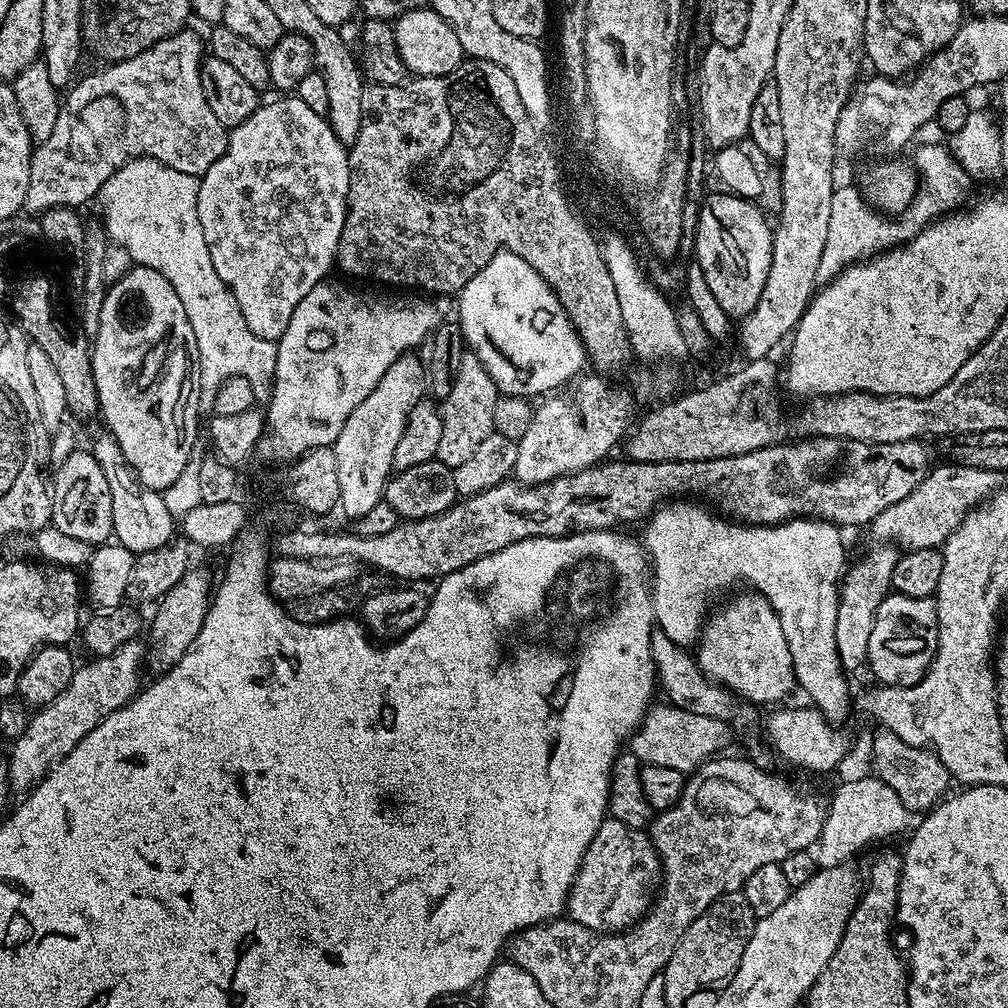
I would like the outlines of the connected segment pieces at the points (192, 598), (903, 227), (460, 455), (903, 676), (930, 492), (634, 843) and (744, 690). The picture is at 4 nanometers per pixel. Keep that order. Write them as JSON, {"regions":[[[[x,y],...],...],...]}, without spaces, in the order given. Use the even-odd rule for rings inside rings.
{"regions":[[[[192,566],[182,578],[182,582],[178,582],[178,586],[174,586],[174,590],[170,590],[164,595],[164,599],[159,601],[157,608],[160,609],[157,610],[156,617],[152,620],[152,648],[150,644],[146,652],[146,664],[147,667],[150,666],[153,668],[153,673],[159,674],[173,668],[182,658],[182,654],[186,652],[194,642],[194,638],[200,633],[204,625],[204,619],[208,613],[210,597],[213,595],[213,592],[214,580],[211,580],[202,569],[197,568],[197,566]]],[[[859,187],[844,188],[841,192],[839,189],[832,198],[826,246],[822,246],[822,262],[818,262],[819,279],[827,282],[840,275],[851,264],[878,256],[897,245],[907,244],[917,232],[926,227],[925,221],[904,219],[908,218],[885,218],[865,201]]],[[[466,350],[462,354],[462,366],[458,366],[454,386],[439,405],[442,438],[438,441],[436,459],[441,460],[447,468],[462,466],[462,462],[473,456],[479,444],[494,431],[494,402],[497,395],[496,383],[494,378],[490,378],[486,366],[482,366],[475,352]]],[[[890,594],[876,611],[874,630],[870,630],[867,667],[884,686],[905,688],[916,684],[936,657],[938,642],[938,618],[935,599],[923,596],[902,596]]],[[[942,462],[922,478],[922,482],[902,502],[894,502],[878,518],[874,518],[870,531],[876,536],[889,536],[897,549],[913,552],[919,548],[940,548],[946,538],[978,504],[983,504],[997,491],[995,471],[974,469],[953,462]]],[[[605,818],[580,860],[580,869],[574,878],[572,889],[568,892],[567,915],[582,926],[595,929],[596,932],[623,933],[631,929],[632,925],[649,911],[661,876],[662,861],[656,853],[656,847],[652,845],[651,835],[647,831],[628,828],[622,822]]],[[[762,595],[736,596],[728,600],[717,612],[709,611],[703,621],[698,637],[700,652],[695,653],[696,663],[709,680],[715,680],[717,684],[728,689],[739,699],[753,705],[772,704],[779,705],[792,692],[792,687],[798,684],[798,664],[792,661],[794,649],[790,643],[790,637],[782,634],[782,622],[778,614],[774,614],[774,606]]]]}

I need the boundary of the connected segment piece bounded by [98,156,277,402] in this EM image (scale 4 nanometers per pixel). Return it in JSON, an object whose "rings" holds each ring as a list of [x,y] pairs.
{"rings":[[[137,156],[123,164],[100,188],[98,205],[104,211],[102,227],[111,243],[124,245],[133,265],[158,270],[158,274],[174,286],[182,306],[186,306],[186,318],[190,318],[190,330],[194,330],[198,342],[199,391],[201,388],[205,397],[211,398],[231,376],[241,376],[254,390],[257,401],[266,402],[272,396],[272,383],[276,377],[277,341],[262,338],[246,326],[246,318],[242,318],[242,310],[232,297],[232,291],[222,278],[218,278],[218,270],[214,270],[214,262],[210,262],[202,222],[198,222],[199,189],[197,177],[182,174],[149,156]]]}

